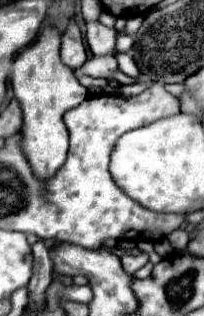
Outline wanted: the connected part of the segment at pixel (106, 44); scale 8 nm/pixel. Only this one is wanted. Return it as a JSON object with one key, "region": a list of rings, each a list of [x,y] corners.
{"region":[[[87,22],[87,44],[95,56],[117,56],[117,32],[105,28],[101,22]]]}

